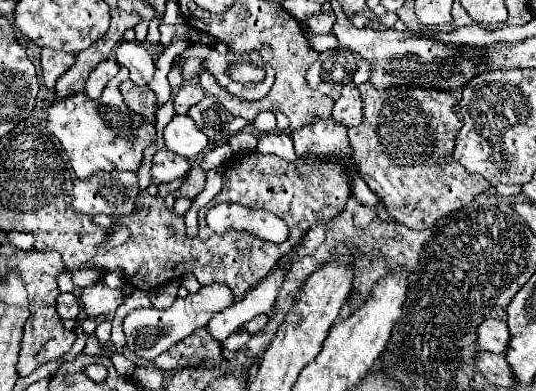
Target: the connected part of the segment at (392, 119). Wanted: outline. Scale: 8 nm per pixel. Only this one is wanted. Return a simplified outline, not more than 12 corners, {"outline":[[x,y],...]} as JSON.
{"outline":[[358,85],[360,177],[430,229],[490,183],[452,161],[456,97]]}

